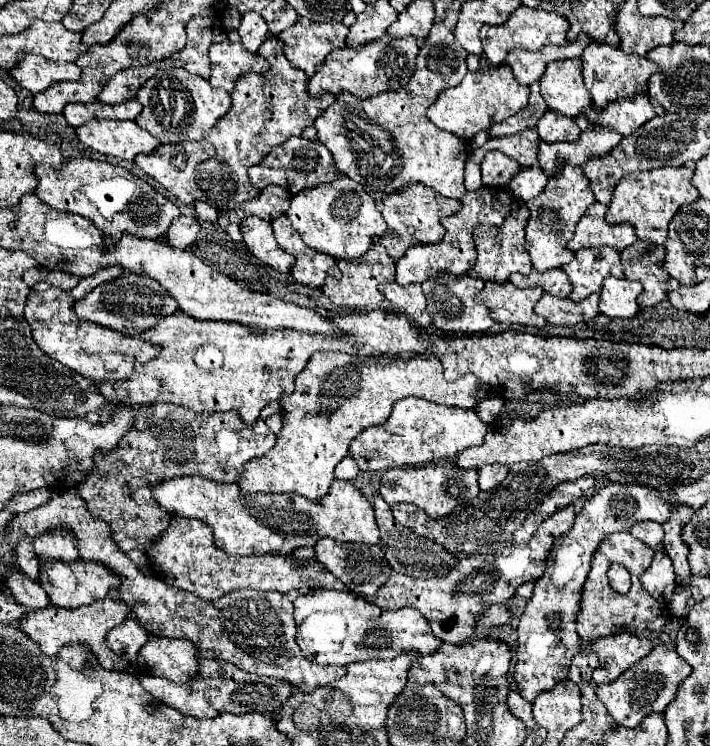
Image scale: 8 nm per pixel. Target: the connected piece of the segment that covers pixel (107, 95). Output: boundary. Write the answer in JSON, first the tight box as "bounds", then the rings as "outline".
{"bounds":[98,66,152,104],"outline":[[[138,66],[138,68],[128,68],[118,72],[110,82],[102,88],[98,94],[98,100],[104,104],[120,104],[126,100],[132,100],[138,92],[138,88],[150,78],[152,66]]]}

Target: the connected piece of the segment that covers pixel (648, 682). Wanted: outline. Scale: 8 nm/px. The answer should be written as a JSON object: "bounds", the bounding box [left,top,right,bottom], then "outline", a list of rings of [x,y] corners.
{"bounds":[596,646,690,728],"outline":[[[656,646],[646,658],[642,658],[642,662],[636,662],[634,666],[630,666],[630,670],[626,670],[618,680],[598,686],[596,694],[604,702],[610,716],[616,720],[616,724],[634,728],[648,714],[664,712],[664,708],[674,700],[678,684],[686,676],[690,676],[690,664],[682,660],[674,648]]]}

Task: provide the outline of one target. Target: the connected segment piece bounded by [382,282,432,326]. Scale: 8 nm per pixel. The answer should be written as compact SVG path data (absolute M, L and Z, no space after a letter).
M390 282L384 286L386 300L398 310L404 312L416 326L430 326L432 318L426 312L426 298L422 294L420 284L400 286L398 282Z

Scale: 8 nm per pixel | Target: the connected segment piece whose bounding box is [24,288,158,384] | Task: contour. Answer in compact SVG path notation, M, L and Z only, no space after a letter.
M48 288L46 292L32 290L28 296L24 318L32 326L34 340L50 358L100 384L124 380L136 364L146 364L148 360L158 356L158 346L142 340L140 336L118 334L118 330L110 330L94 322L76 318L72 312L72 304L74 298L60 288Z

